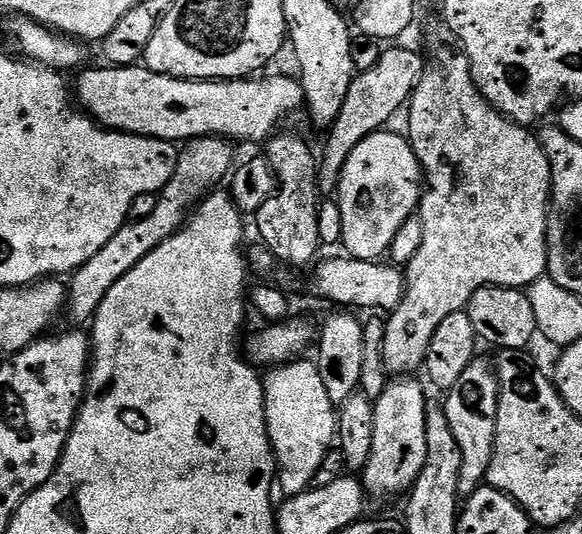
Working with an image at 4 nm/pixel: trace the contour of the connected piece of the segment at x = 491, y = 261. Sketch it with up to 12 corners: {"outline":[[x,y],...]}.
{"outline":[[424,28],[406,105],[422,244],[380,359],[423,369],[486,286],[548,271],[540,137]]}

